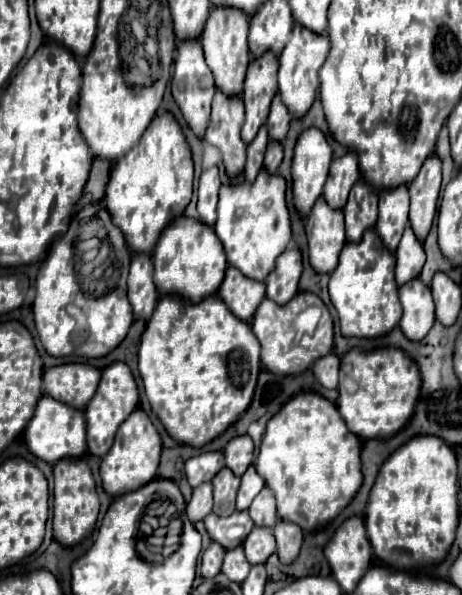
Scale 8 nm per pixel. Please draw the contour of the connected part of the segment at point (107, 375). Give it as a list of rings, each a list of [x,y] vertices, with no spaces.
[[[115,361],[109,367],[105,367],[103,373],[101,373],[99,387],[85,407],[87,449],[89,449],[91,455],[103,457],[111,449],[111,443],[113,443],[113,437],[115,437],[119,425],[137,407],[137,403],[139,403],[139,393],[137,393],[137,385],[135,385],[135,379],[133,379],[129,367],[123,361]]]

